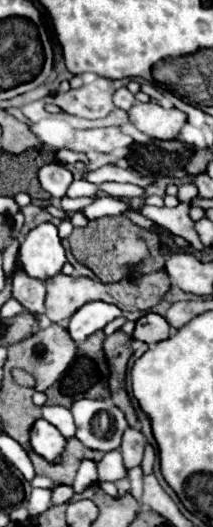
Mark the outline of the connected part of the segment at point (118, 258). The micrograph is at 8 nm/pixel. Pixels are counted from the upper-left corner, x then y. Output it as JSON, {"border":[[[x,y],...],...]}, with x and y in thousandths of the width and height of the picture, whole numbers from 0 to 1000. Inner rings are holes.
{"border":[[[549,408],[549,412],[474,412],[446,419],[418,419],[408,431],[343,435],[324,450],[333,480],[343,488],[418,507],[465,533],[484,537],[549,537],[587,526],[653,526],[681,518],[718,518],[765,510],[775,488],[746,472],[746,446],[700,442],[690,435],[634,427],[606,412]]]}

